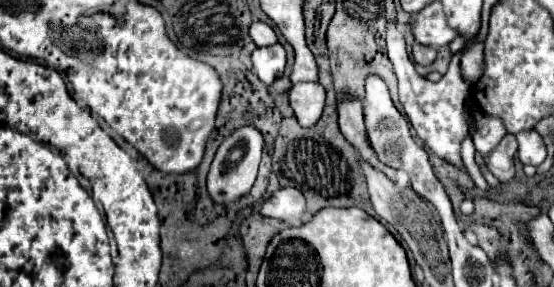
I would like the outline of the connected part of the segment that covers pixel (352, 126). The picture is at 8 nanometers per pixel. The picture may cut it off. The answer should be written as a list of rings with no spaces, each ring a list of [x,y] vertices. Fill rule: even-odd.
[[[343,98],[339,104],[337,104],[337,110],[339,110],[339,126],[341,126],[341,132],[345,136],[345,140],[359,152],[359,156],[369,162],[375,170],[387,174],[391,180],[395,180],[395,170],[385,166],[377,154],[373,152],[371,144],[369,144],[369,138],[367,138],[367,132],[365,132],[365,120],[363,120],[363,106],[359,100],[355,98]]]

